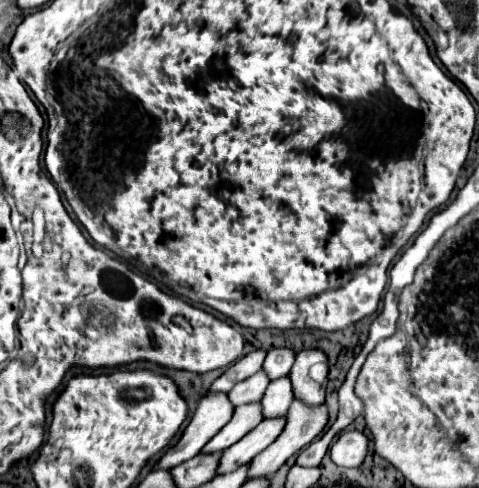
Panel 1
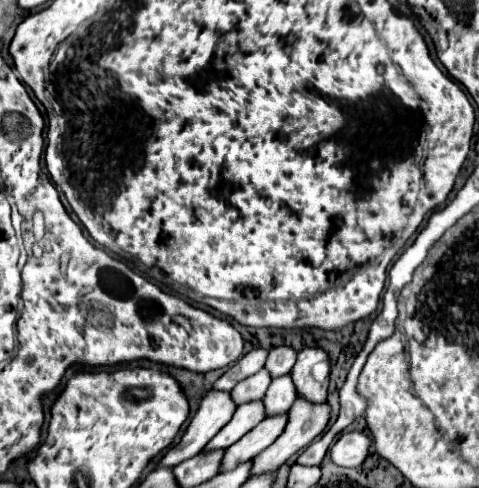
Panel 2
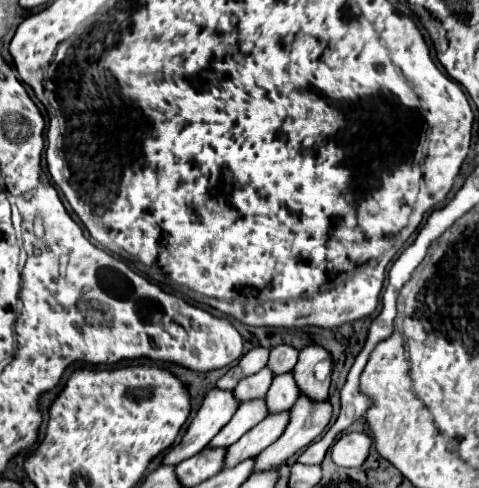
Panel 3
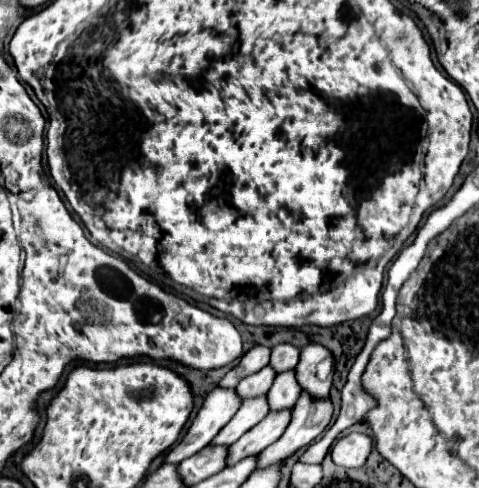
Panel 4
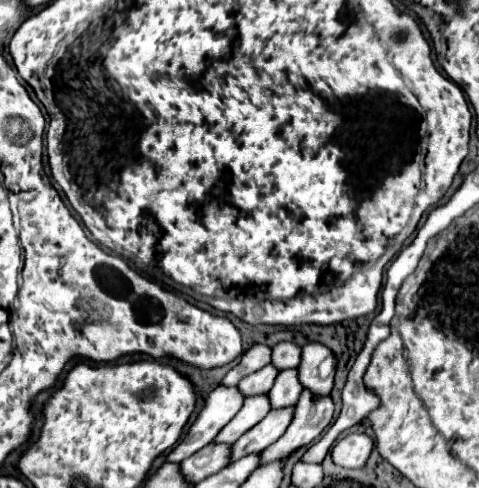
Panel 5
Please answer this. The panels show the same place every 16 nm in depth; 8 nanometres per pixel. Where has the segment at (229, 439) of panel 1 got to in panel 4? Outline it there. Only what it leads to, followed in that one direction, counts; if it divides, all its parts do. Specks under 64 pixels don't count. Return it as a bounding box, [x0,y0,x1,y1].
[212,398,268,444]

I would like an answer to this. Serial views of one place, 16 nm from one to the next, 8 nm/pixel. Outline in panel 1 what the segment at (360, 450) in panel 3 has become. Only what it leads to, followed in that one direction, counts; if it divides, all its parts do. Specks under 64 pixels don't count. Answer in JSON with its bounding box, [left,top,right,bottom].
[330,432,368,468]

